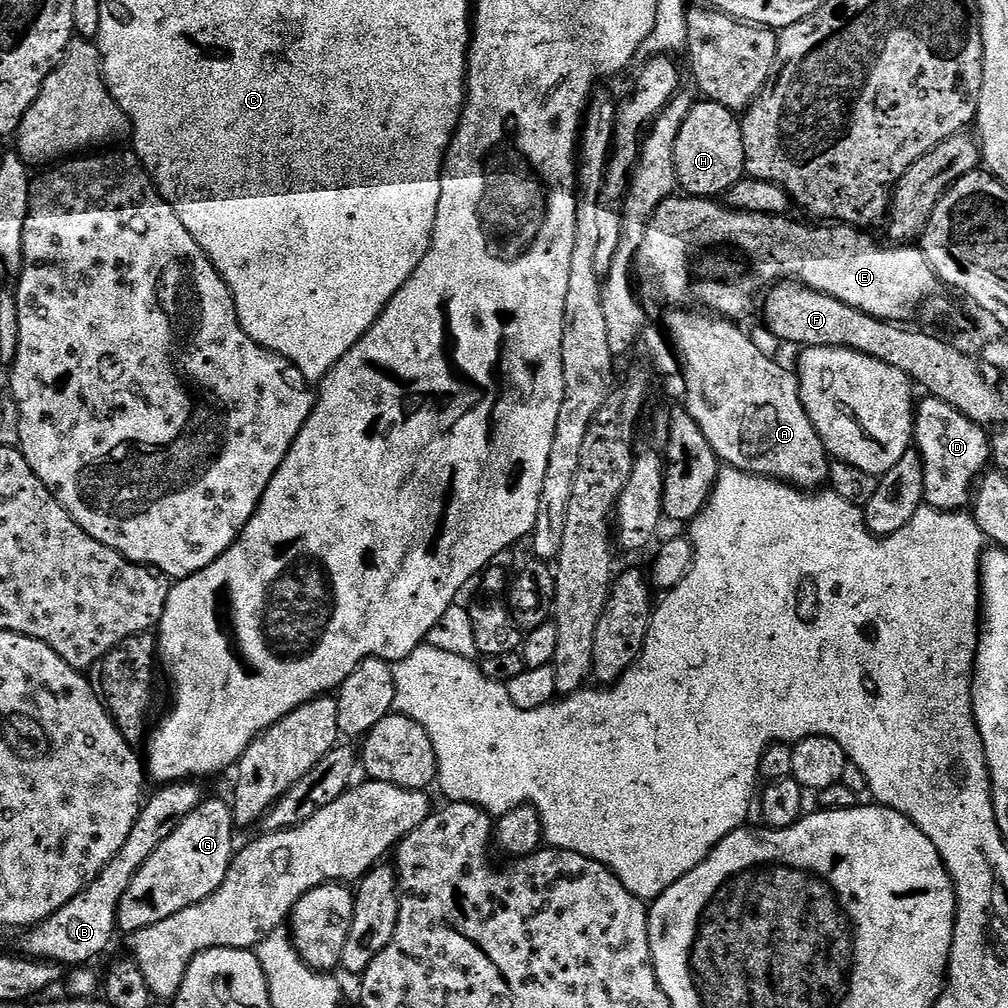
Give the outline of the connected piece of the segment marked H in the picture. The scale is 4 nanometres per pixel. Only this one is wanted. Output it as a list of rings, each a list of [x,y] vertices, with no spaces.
[[[711,102],[693,103],[676,139],[674,166],[681,193],[692,198],[720,198],[745,175],[741,121],[726,106]]]

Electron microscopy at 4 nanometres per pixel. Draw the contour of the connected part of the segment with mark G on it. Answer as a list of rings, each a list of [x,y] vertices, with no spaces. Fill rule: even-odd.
[[[205,799],[184,821],[146,858],[142,870],[134,874],[134,882],[130,882],[130,890],[122,894],[122,902],[118,906],[117,929],[121,933],[134,934],[154,922],[162,922],[166,918],[174,918],[178,910],[186,910],[186,906],[194,906],[218,886],[226,878],[228,868],[232,865],[234,847],[232,848],[232,832],[234,821],[232,810],[227,799]]]

